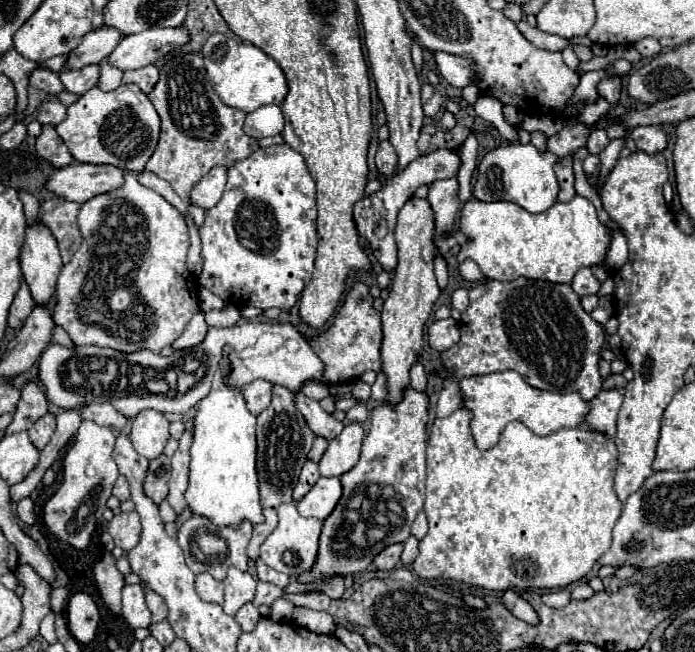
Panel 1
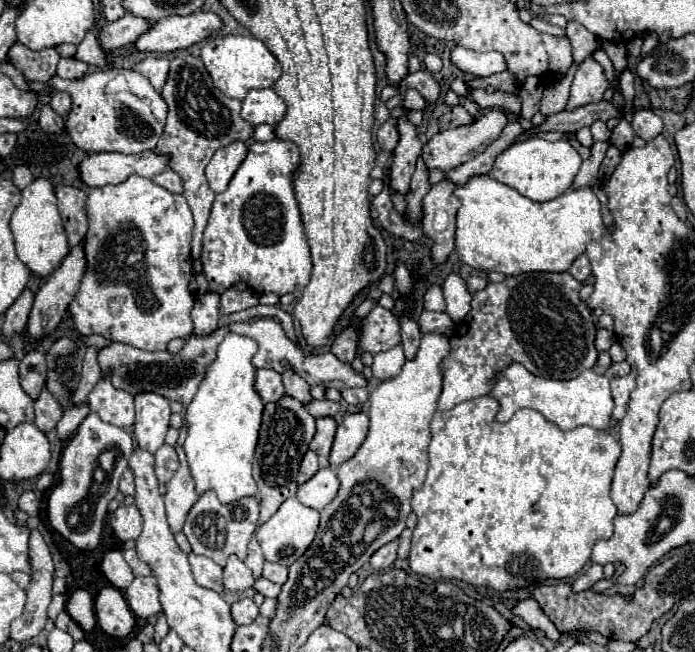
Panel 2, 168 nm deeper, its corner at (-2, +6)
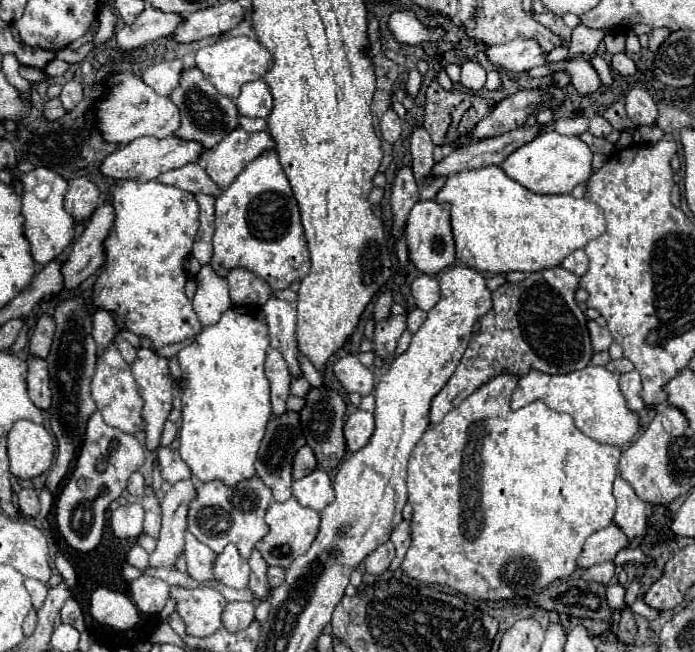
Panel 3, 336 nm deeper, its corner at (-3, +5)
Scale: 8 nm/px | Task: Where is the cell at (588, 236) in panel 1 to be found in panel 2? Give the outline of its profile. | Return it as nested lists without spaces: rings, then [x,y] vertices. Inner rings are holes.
[[[477,174],[463,186],[457,186],[453,194],[461,200],[461,208],[457,210],[455,250],[461,262],[469,264],[475,270],[503,272],[507,276],[525,272],[565,272],[571,262],[585,252],[587,242],[601,240],[603,236],[601,204],[591,188],[567,190],[565,194],[549,202],[533,202],[527,196],[519,194],[515,188],[493,180],[489,174]]]

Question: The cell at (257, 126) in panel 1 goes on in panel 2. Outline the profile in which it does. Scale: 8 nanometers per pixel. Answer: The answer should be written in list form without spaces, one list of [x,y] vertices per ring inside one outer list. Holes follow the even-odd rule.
[[[253,88],[243,98],[241,118],[249,124],[271,124],[275,126],[285,116],[285,102],[271,88]]]

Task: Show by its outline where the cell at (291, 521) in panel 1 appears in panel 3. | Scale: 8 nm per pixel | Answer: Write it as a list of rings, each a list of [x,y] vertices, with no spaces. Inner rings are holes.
[[[290,497],[284,503],[272,503],[270,509],[266,511],[266,525],[270,527],[268,533],[258,541],[256,549],[262,553],[262,557],[266,559],[268,565],[278,565],[278,567],[288,567],[296,557],[304,555],[306,549],[312,545],[316,533],[318,533],[318,511],[302,507],[294,497]]]

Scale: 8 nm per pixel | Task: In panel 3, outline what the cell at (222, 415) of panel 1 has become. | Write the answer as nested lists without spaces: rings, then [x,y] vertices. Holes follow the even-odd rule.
[[[230,307],[216,325],[204,327],[190,347],[178,353],[186,389],[182,393],[182,429],[180,429],[180,457],[190,467],[192,475],[202,481],[222,481],[236,487],[244,479],[256,475],[254,461],[264,437],[266,423],[272,415],[270,385],[264,375],[264,357],[270,347],[266,319],[258,307]]]

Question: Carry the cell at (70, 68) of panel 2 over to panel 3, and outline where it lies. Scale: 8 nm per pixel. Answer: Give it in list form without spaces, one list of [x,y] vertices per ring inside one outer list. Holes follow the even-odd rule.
[[[54,59],[54,61],[50,61],[50,65],[46,65],[46,73],[50,75],[50,77],[58,77],[58,75],[64,75],[66,71],[68,71],[68,63],[66,61],[60,61],[60,59]]]

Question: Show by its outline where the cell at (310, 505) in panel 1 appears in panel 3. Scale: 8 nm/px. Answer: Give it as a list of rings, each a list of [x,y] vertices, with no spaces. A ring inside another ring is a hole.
[[[314,469],[310,475],[294,481],[292,493],[302,507],[322,511],[330,501],[334,501],[334,485],[326,471]]]

